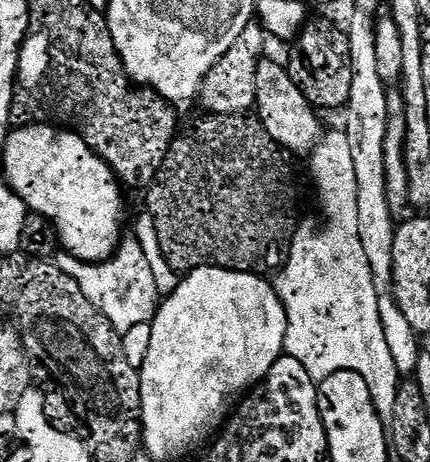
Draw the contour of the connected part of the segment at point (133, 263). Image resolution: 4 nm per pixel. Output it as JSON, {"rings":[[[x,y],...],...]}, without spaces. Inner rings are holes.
{"rings":[[[125,239],[110,260],[89,262],[71,254],[60,254],[54,262],[66,274],[70,274],[74,282],[78,282],[82,294],[94,302],[94,306],[121,334],[139,324],[149,323],[162,303],[162,292],[160,296],[160,288],[156,285],[156,272],[143,246],[136,240]]]}

